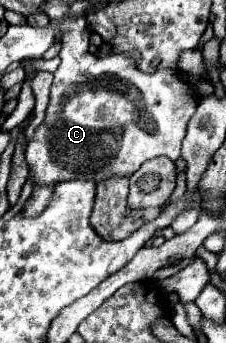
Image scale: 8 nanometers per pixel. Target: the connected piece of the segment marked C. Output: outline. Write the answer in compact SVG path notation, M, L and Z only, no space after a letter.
M85 20L65 23L65 33L61 39L63 49L59 53L61 65L55 71L45 119L35 129L35 135L25 149L25 161L33 175L33 185L55 185L81 177L99 185L111 177L129 177L145 161L159 155L165 155L176 162L180 157L189 117L193 117L197 111L199 99L189 97L189 89L185 89L185 77L177 69L161 69L159 61L153 61L155 71L145 73L139 71L137 61L125 53L101 57L91 53L88 49L90 32Z

